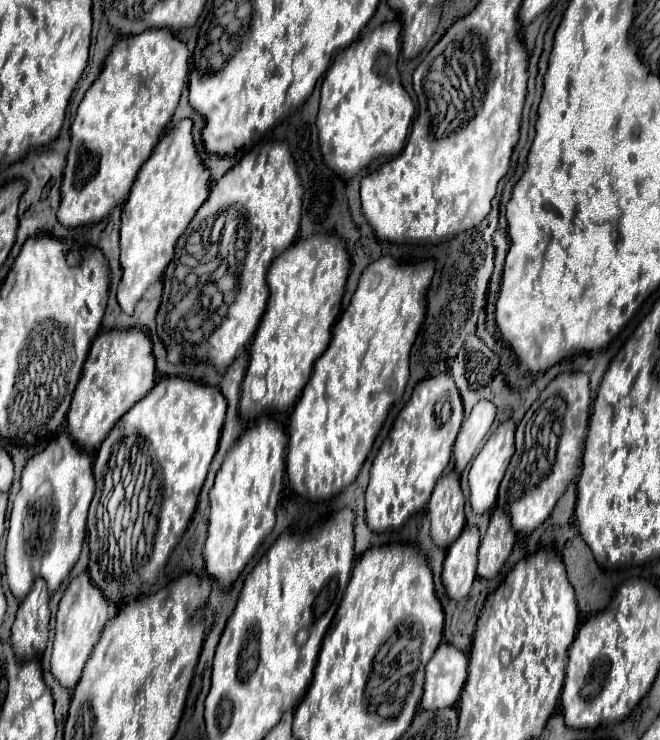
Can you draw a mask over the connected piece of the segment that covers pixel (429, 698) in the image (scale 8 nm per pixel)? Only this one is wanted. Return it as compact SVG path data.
M442 642L426 668L426 682L420 706L438 710L454 706L466 682L468 658L452 644Z

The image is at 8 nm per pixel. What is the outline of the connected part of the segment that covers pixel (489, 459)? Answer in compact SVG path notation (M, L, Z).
M514 420L502 422L472 462L468 482L474 512L488 512L496 504L500 480L514 456L514 430Z

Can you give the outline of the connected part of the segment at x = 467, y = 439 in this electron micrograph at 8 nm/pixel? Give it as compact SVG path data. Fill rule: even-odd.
M480 400L474 404L468 420L462 424L462 430L454 444L454 460L456 460L456 472L460 474L470 458L476 454L476 450L482 446L492 422L496 416L496 406L488 400Z

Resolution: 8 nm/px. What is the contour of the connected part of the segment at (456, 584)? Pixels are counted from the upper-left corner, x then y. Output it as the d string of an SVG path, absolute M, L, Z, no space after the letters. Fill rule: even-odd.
M466 526L458 540L448 548L444 558L442 582L452 600L464 600L476 578L476 554L480 534L476 526Z

